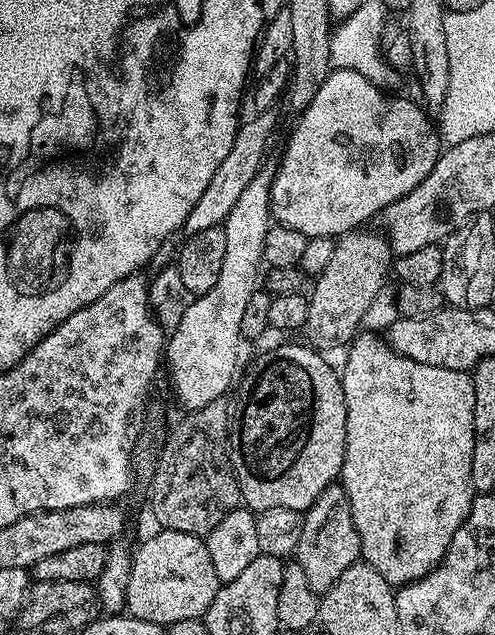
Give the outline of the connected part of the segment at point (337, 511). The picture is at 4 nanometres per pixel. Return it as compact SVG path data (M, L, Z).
M333 484L326 487L322 496L318 496L318 500L314 500L314 504L310 504L310 508L303 511L303 516L302 536L298 540L294 561L302 564L302 572L306 572L306 581L310 584L310 588L314 588L317 596L323 596L335 584L338 576L342 576L342 572L346 572L346 568L350 568L355 562L361 561L358 528L354 528L354 520L350 512L350 500L346 496L343 485Z

